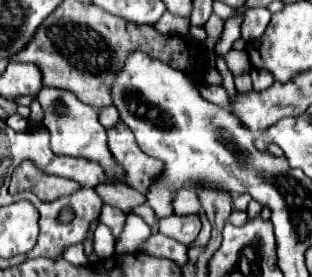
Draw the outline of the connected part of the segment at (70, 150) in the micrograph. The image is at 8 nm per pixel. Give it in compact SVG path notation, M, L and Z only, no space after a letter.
M43 87L41 93L37 95L37 101L43 107L43 125L47 127L51 135L51 149L57 155L69 155L69 157L83 157L87 161L95 161L103 167L105 175L109 181L123 181L125 179L125 169L119 165L119 161L113 157L109 145L107 145L107 131L99 123L99 113L97 109L81 103L73 93L61 91L61 89L51 89Z

